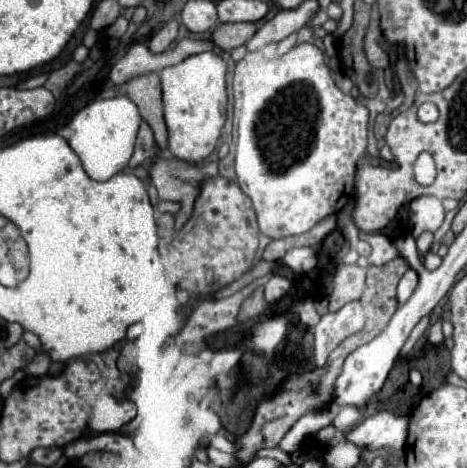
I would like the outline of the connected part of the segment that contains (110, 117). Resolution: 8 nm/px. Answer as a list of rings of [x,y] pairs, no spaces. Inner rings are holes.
[[[127,96],[95,100],[87,104],[83,110],[79,110],[69,122],[73,136],[67,142],[73,148],[73,152],[79,156],[87,176],[103,182],[127,166],[133,154],[139,124],[141,124],[141,116],[137,112],[137,106]]]

